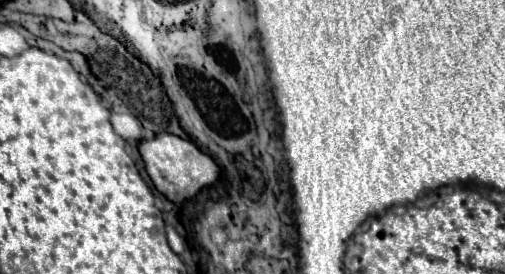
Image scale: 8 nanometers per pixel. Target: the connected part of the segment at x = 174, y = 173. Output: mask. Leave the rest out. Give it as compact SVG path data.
M158 133L152 139L142 139L138 143L138 151L144 159L146 173L150 175L154 187L176 203L194 197L202 187L212 185L220 175L220 169L210 155L202 153L190 139L182 139L172 133Z

